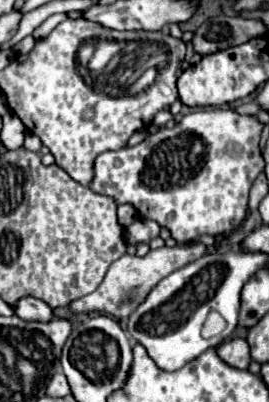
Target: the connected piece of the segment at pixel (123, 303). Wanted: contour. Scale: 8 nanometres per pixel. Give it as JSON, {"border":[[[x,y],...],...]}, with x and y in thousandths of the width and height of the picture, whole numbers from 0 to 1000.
{"border":[[[717,609],[717,614],[599,614],[599,619],[554,624],[539,639],[509,639],[509,634],[465,629],[457,639],[442,639],[435,649],[413,654],[413,664],[398,669],[390,694],[361,714],[361,724],[346,724],[338,734],[316,734],[301,744],[264,749],[257,754],[257,769],[264,769],[264,779],[390,774],[390,779],[413,779],[420,789],[465,794],[546,739],[546,729],[576,714],[576,704],[591,704],[606,689],[636,684],[643,674],[688,664],[695,654],[740,644],[755,629],[762,629],[762,609]]]}

